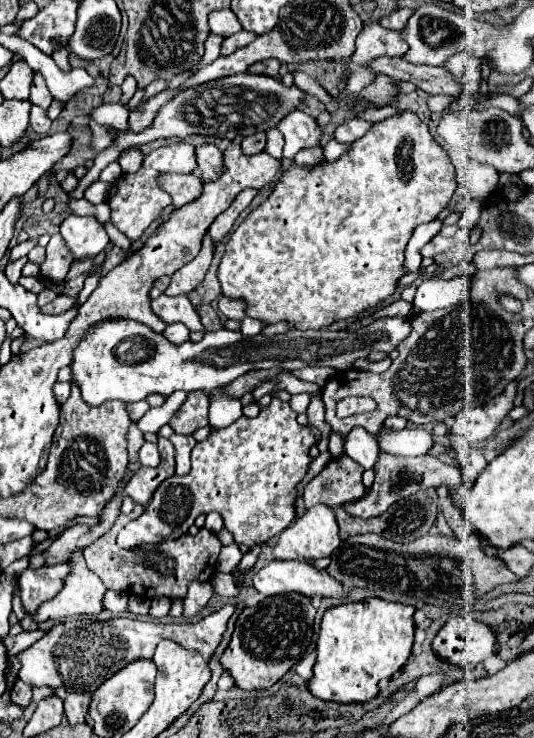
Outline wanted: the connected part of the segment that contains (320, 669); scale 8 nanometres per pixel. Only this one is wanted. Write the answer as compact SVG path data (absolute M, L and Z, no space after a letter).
M370 597L356 603L342 603L330 607L320 625L318 637L318 659L314 665L314 675L308 683L312 695L338 703L364 703L378 695L378 683L384 677L392 677L410 657L414 645L414 607L404 603L392 603L380 597Z

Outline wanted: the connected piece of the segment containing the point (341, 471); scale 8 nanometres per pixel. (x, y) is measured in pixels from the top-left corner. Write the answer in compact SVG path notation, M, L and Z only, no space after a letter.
M348 455L332 459L306 487L304 505L310 509L318 503L338 507L356 501L364 495L366 487L362 483L364 467L358 465Z

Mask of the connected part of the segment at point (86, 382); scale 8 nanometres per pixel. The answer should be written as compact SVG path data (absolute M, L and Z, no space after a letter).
M384 317L372 325L346 333L346 331L326 331L326 329L294 329L284 335L266 337L262 333L254 337L244 337L240 331L220 329L206 333L198 343L174 345L164 335L154 333L150 327L138 321L100 321L96 329L88 329L80 345L72 353L72 383L78 385L82 401L96 407L110 399L120 399L124 403L142 401L152 393L170 395L178 389L190 391L212 391L214 387L228 385L242 373L252 369L284 367L286 371L296 371L308 365L326 365L336 371L350 369L360 357L368 357L370 351L394 351L396 345L410 333L410 323L406 317Z

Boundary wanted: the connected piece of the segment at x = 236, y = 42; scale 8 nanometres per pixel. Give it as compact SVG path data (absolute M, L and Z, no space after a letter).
M240 31L240 33L236 33L236 35L226 37L224 43L222 43L222 55L230 55L230 53L234 53L236 49L248 45L252 39L254 39L254 33L250 33L250 31Z

